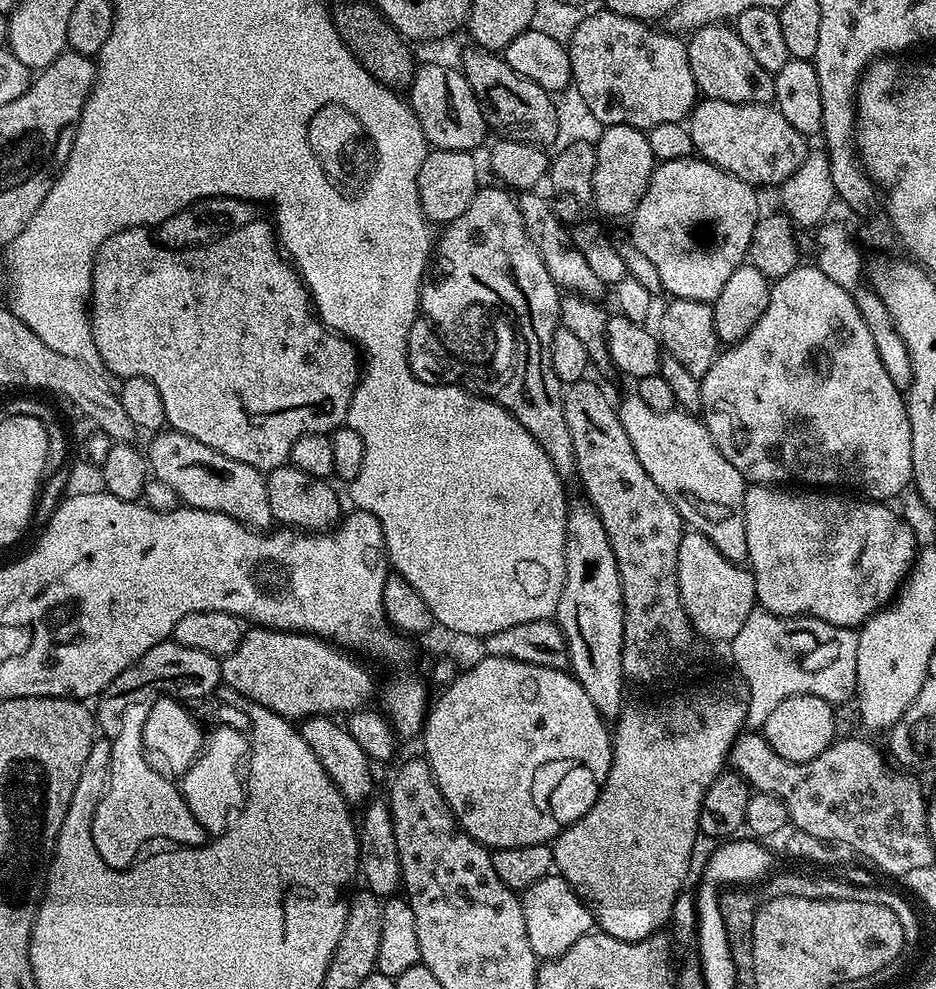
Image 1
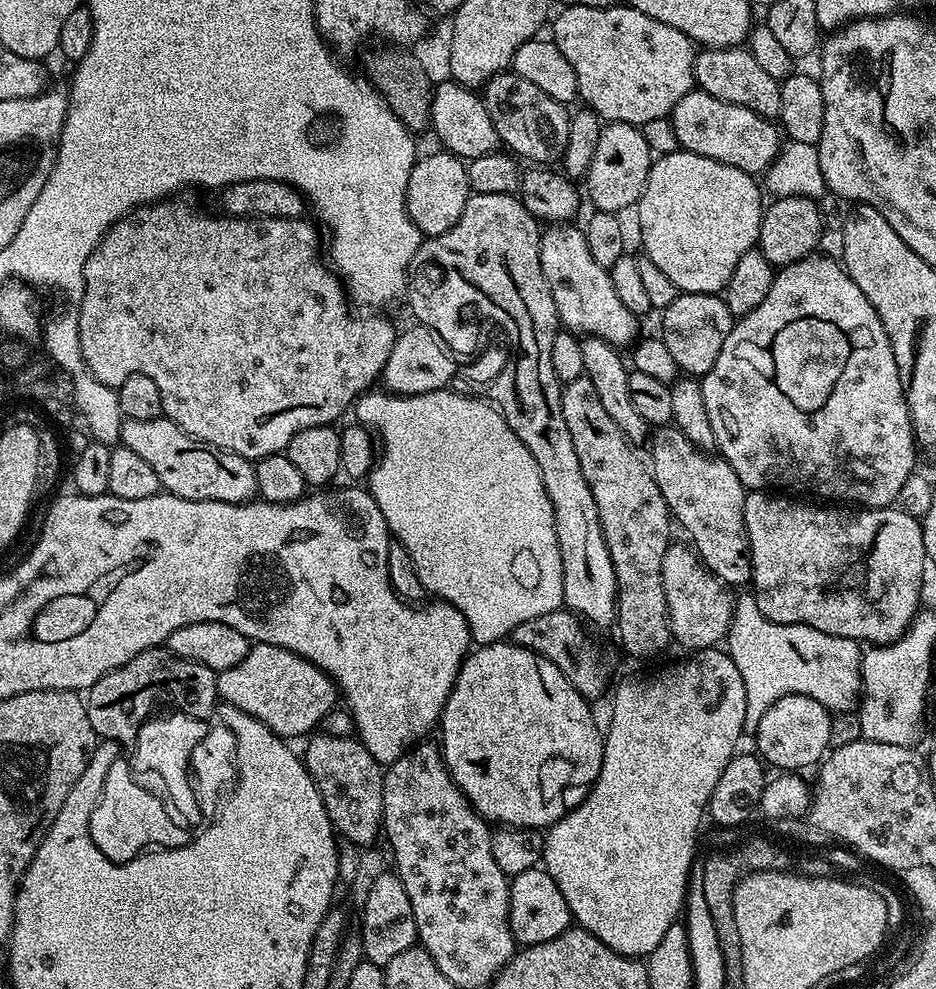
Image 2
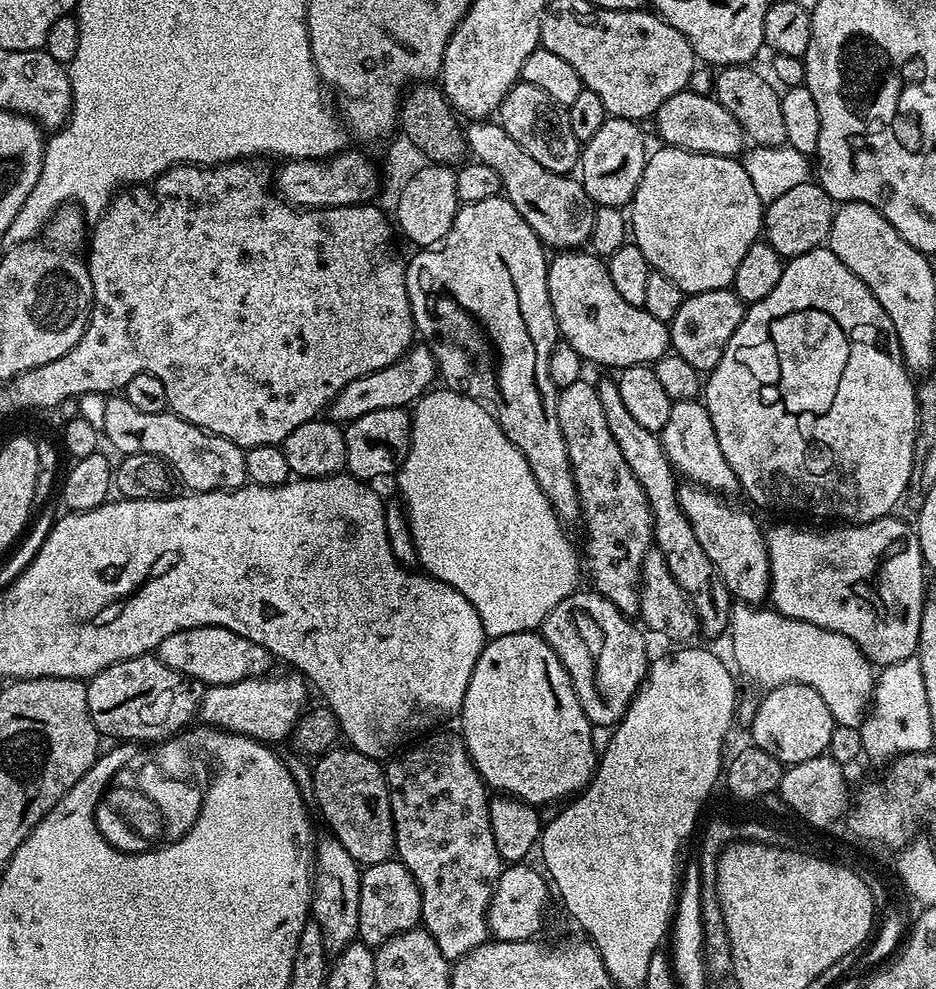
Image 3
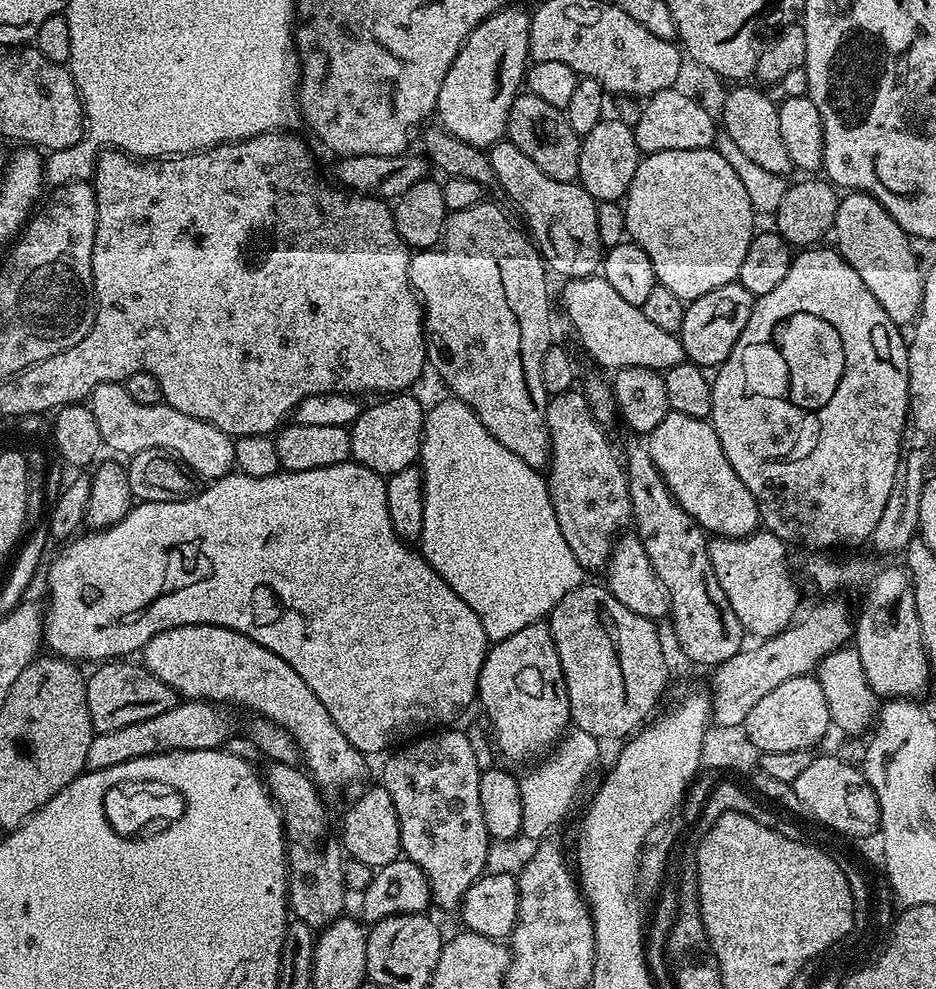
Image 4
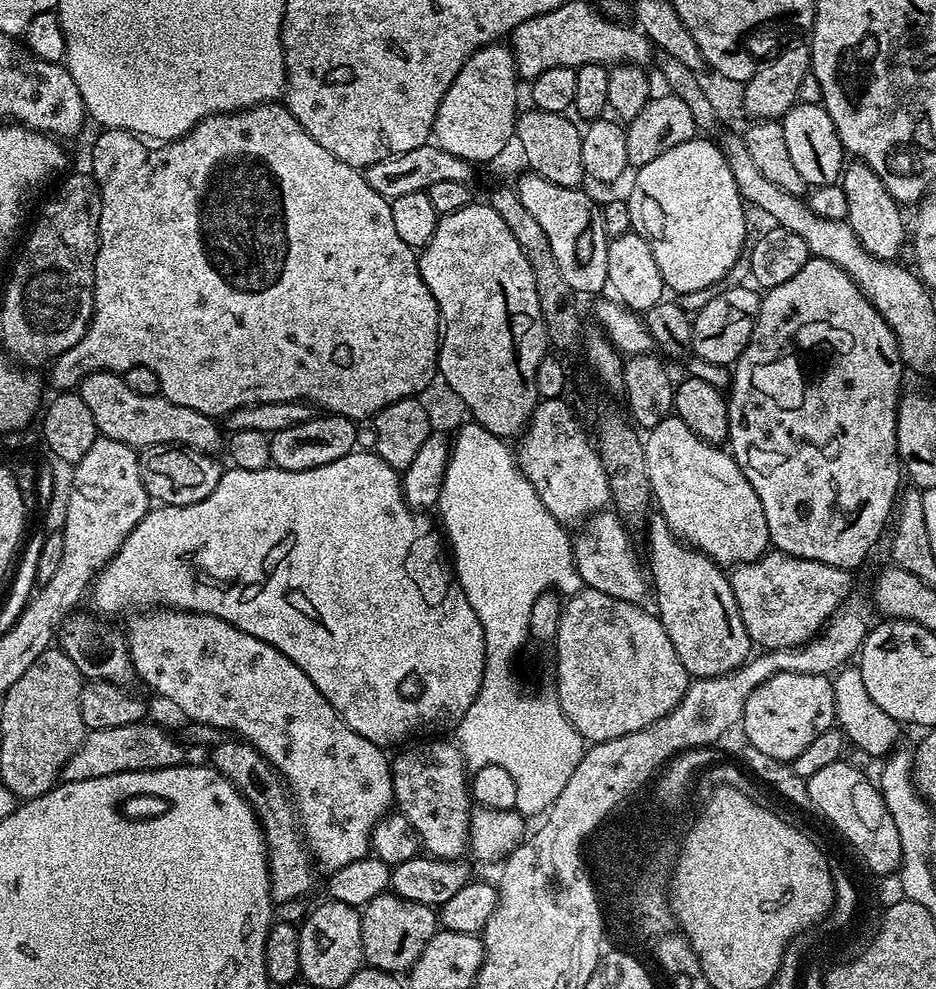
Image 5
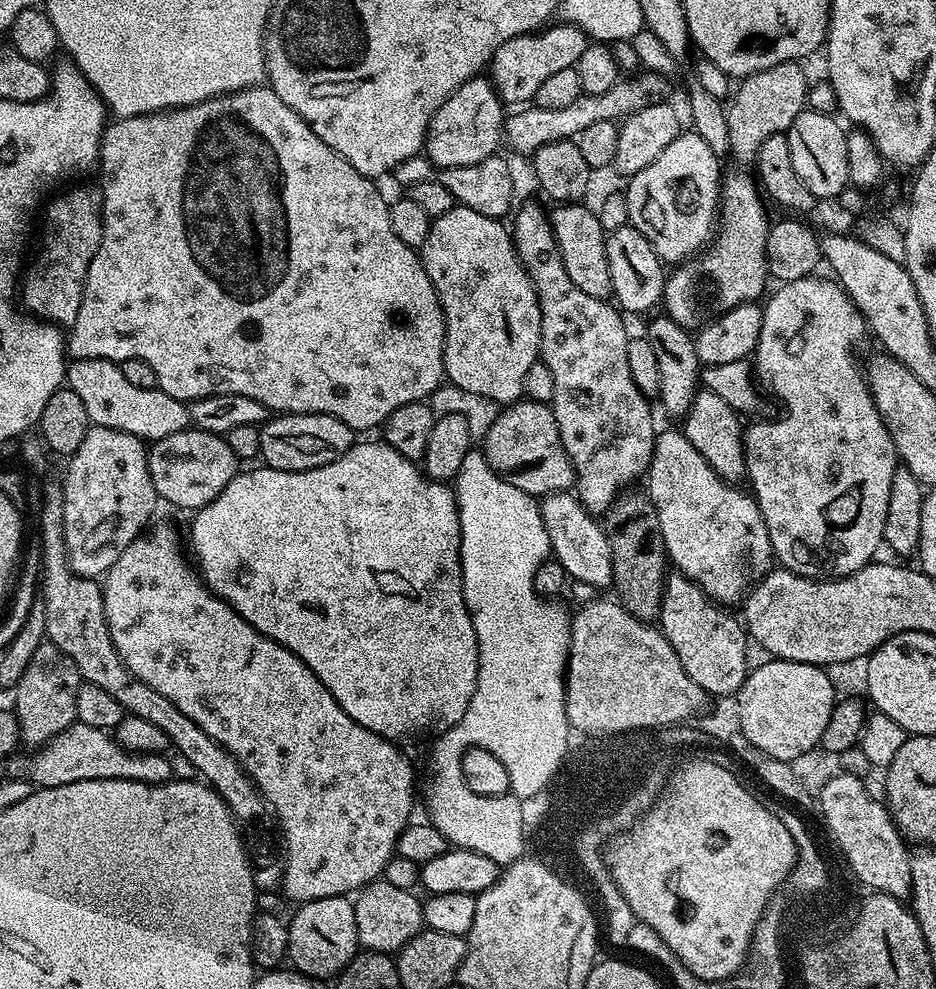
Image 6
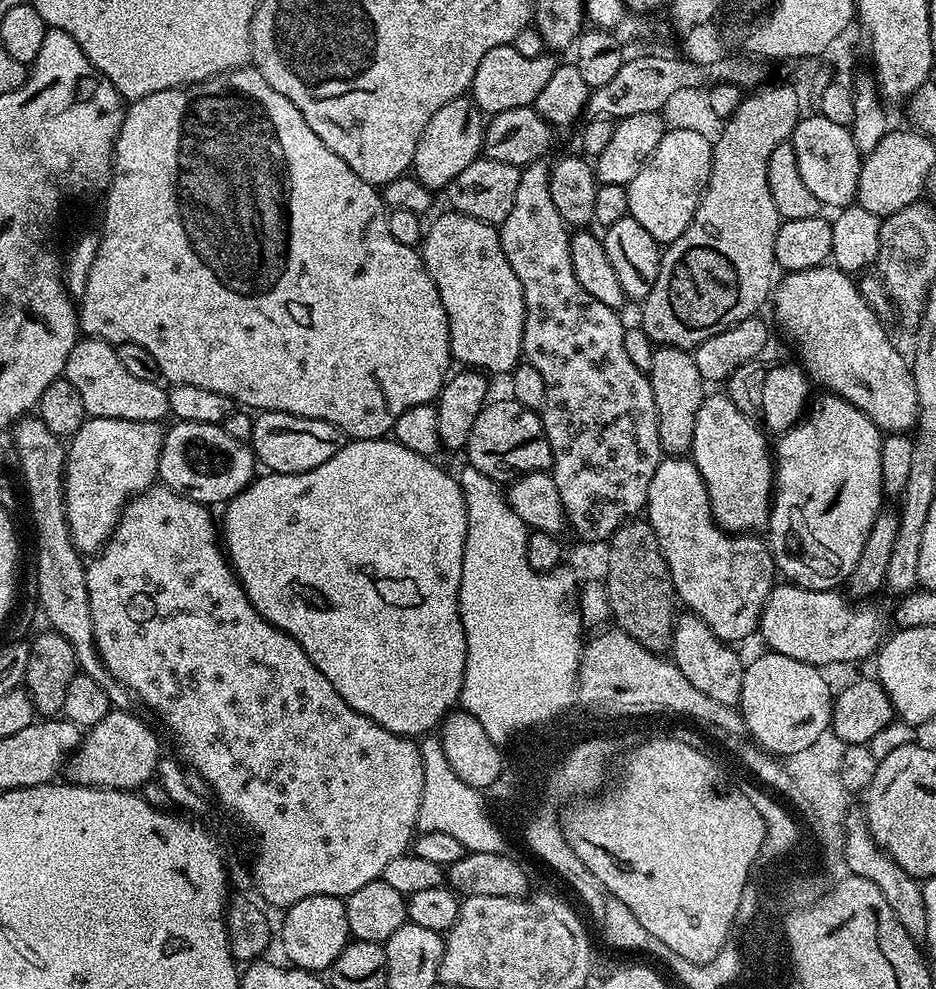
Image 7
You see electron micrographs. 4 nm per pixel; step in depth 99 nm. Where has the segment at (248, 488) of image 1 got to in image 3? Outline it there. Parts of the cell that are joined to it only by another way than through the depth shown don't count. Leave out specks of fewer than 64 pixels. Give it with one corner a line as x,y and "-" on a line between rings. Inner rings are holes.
122,394
107,397
102,436
105,441
108,439
120,454
145,452
160,457
178,480
180,475
181,482
188,487
185,489
192,492
222,492
242,488
248,480
245,449
239,448
226,438
205,432
204,429
186,422
171,410
145,414
143,410
130,406
130,402

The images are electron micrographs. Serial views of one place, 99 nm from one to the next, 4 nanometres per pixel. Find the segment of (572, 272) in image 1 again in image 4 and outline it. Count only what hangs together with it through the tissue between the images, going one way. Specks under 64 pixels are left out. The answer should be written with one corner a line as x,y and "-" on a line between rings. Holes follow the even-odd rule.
603,275
568,280
564,288
564,312
580,339
580,344
604,368
652,368
663,374
670,366
685,363
684,347
679,335
660,329
642,314
638,306
624,301
606,282

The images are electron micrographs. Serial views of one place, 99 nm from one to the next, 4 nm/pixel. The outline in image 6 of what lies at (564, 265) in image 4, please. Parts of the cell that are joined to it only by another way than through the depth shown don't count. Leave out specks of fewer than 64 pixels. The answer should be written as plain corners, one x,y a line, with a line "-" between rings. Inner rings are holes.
580,202
560,204
551,209
552,233
558,242
558,250
562,254
562,262
566,266
566,274
570,274
570,282
578,286
586,294
599,300
608,300
612,296
610,282
610,266
606,262
606,233
598,222
595,211

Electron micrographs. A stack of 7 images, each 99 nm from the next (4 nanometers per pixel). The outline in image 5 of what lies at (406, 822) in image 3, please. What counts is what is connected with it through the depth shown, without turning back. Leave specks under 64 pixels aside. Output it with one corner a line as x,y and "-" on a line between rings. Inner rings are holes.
444,738
424,740
408,747
397,759
393,759
392,785
395,792
395,807
414,826
418,834
423,851
438,860
458,860
469,851
469,832
471,818
474,811
474,801
470,795
470,782
466,780
468,766
465,756
453,742
446,742

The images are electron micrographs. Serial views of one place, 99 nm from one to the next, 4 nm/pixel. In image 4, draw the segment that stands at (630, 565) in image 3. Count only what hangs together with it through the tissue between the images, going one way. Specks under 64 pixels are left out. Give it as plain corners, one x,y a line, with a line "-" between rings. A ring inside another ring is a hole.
583,391
563,392
549,399
552,455
546,469
548,493
562,530
564,547
578,558
584,570
605,567
618,533
624,530
619,528
629,527
632,518
628,473
604,432
607,431
594,418

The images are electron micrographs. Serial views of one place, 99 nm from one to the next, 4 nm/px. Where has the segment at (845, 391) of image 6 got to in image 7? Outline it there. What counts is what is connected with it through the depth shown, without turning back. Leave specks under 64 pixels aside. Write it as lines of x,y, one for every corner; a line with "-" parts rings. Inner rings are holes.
831,394
820,395
824,396
818,397
817,400
815,397
811,401
810,407
800,423
795,424
790,431
783,433
777,439
780,440
777,444
775,441
774,499
770,504
766,532
767,535
772,535
772,540
770,539
772,557
776,560
779,575
785,581
794,583
799,588
827,592
839,589
847,581
848,575
854,570
854,566
858,566
858,558
862,558
862,546
866,546
866,540
870,538
870,530
874,526
874,518
882,510
880,500
883,501
885,495
884,487
882,486
882,433
880,429
876,427
875,422
870,418
866,418
866,414
862,414
862,410
858,410
858,406
846,402
841,396
833,396

